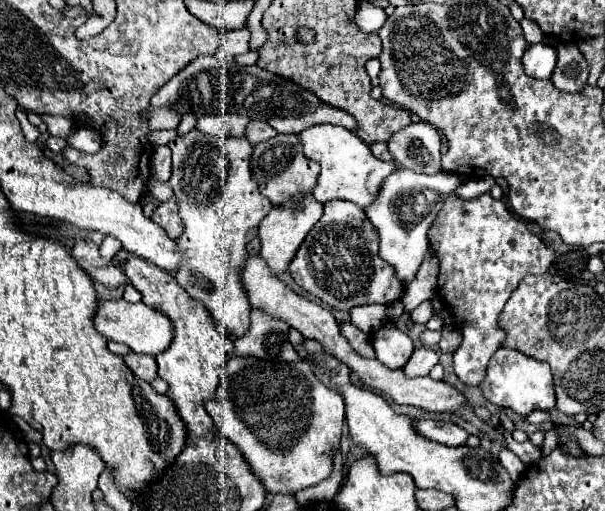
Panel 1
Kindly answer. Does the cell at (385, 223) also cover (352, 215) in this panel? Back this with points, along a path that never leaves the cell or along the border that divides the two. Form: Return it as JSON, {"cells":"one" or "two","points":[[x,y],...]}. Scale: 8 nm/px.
{"cells":"two","points":[[364,211],[371,224],[379,233],[379,258],[382,258],[388,265],[392,266],[397,280],[399,280],[400,285],[403,285],[404,289]]}

